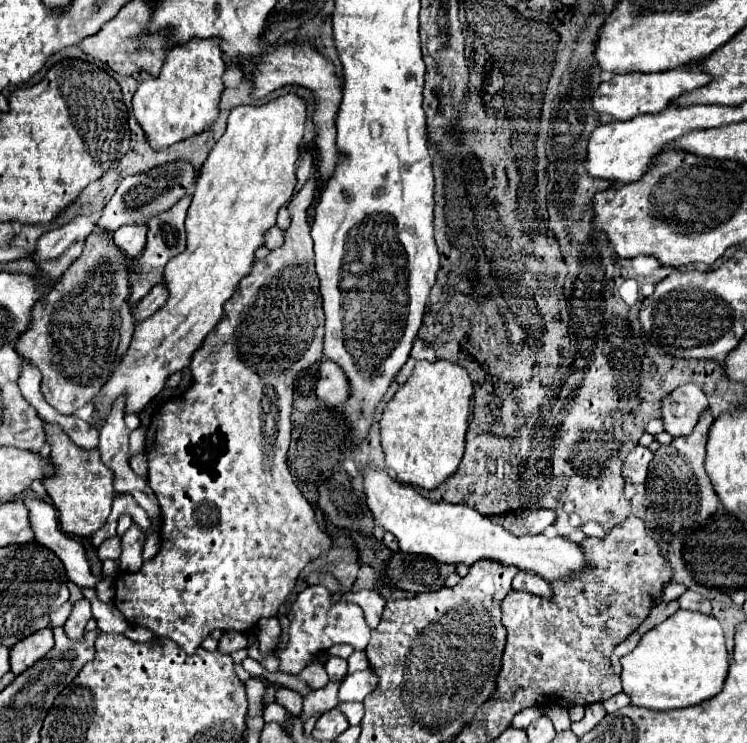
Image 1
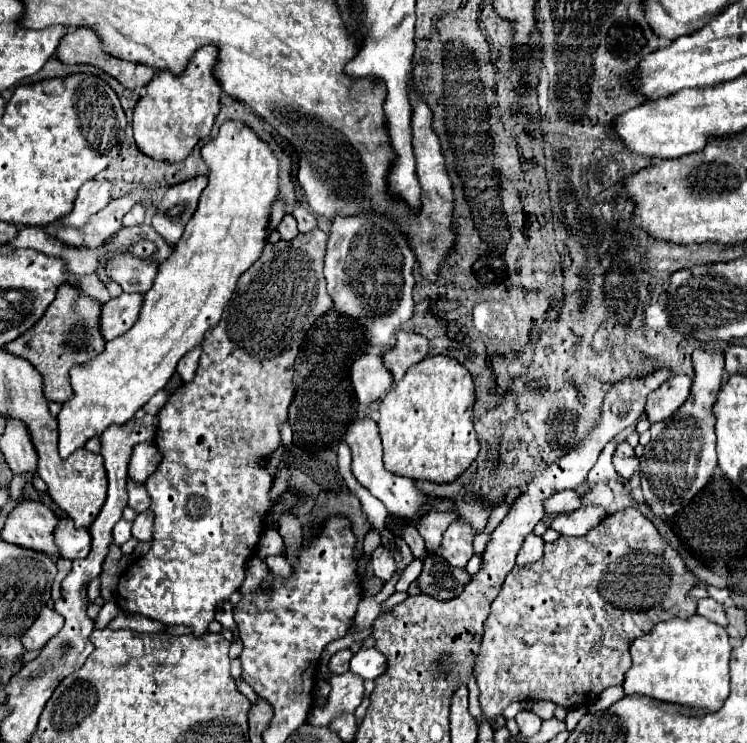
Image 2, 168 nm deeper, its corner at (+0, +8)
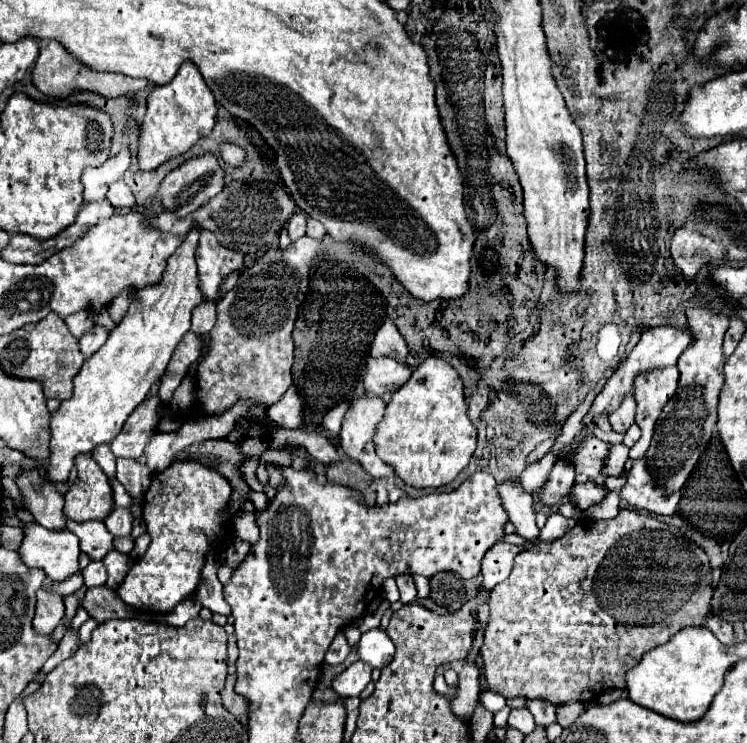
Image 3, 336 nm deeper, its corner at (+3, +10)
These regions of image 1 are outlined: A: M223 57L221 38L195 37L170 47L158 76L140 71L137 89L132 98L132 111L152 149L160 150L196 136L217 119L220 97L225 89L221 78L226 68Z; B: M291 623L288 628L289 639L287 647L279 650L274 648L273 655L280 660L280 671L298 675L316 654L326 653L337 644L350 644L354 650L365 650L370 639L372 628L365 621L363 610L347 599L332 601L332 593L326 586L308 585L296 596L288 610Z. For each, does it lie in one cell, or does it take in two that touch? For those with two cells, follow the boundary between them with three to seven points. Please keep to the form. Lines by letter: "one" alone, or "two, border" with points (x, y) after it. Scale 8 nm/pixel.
A: one
B: one

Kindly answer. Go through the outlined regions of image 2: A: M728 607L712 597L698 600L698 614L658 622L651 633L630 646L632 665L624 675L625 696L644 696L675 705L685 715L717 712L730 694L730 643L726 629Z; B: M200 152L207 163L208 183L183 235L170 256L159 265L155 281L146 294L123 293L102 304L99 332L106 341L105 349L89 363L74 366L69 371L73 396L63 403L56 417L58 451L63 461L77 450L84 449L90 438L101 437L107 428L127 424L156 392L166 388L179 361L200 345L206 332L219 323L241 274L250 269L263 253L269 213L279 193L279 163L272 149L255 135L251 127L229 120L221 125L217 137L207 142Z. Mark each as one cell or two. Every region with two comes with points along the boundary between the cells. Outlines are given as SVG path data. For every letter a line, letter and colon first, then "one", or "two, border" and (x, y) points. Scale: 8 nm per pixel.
A: two, border (698, 615), (706, 617), (725, 629)
B: two, border (144, 294), (141, 309), (134, 323), (124, 333), (106, 342)

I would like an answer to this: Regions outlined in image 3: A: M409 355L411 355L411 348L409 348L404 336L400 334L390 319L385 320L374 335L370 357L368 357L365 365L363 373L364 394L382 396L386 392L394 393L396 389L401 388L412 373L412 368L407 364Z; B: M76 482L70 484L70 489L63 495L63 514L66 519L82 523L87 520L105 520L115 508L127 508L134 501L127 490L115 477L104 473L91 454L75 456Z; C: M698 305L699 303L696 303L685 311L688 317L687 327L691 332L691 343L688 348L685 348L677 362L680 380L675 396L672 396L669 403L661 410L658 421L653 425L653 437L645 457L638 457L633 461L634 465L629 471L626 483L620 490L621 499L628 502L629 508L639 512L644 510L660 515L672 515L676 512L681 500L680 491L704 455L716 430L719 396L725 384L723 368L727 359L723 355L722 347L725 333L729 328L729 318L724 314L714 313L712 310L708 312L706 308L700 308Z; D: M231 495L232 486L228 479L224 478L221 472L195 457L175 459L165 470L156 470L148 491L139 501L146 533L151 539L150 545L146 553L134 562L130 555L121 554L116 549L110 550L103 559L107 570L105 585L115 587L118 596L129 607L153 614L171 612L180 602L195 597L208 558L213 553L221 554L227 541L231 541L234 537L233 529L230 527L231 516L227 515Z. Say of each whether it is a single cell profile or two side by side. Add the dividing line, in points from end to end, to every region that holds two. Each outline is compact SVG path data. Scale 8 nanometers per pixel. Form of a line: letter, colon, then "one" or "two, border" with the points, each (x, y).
A: two, border (370, 356), (388, 356), (406, 363)
B: two, border (109, 477), (112, 493), (113, 508)
C: two, border (645, 457), (648, 474), (651, 477), (652, 483), (668, 494), (679, 492)
D: two, border (132, 561), (122, 581), (116, 588)

